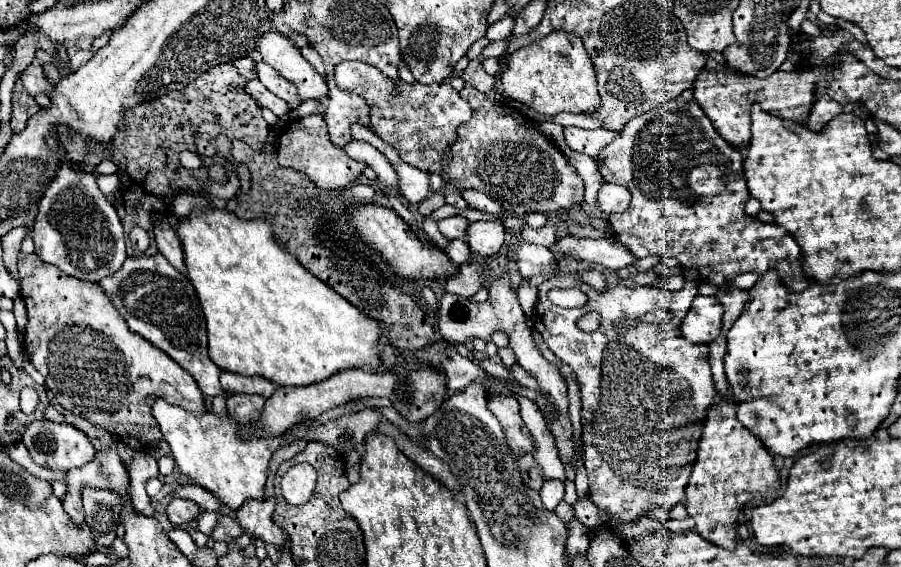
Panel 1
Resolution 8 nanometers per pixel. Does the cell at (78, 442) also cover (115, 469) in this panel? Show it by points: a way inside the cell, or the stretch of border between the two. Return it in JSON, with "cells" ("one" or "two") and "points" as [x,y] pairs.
{"cells":"two","points":[[67,472],[71,471],[72,469],[81,467],[86,463],[89,463],[95,457],[97,451]]}

